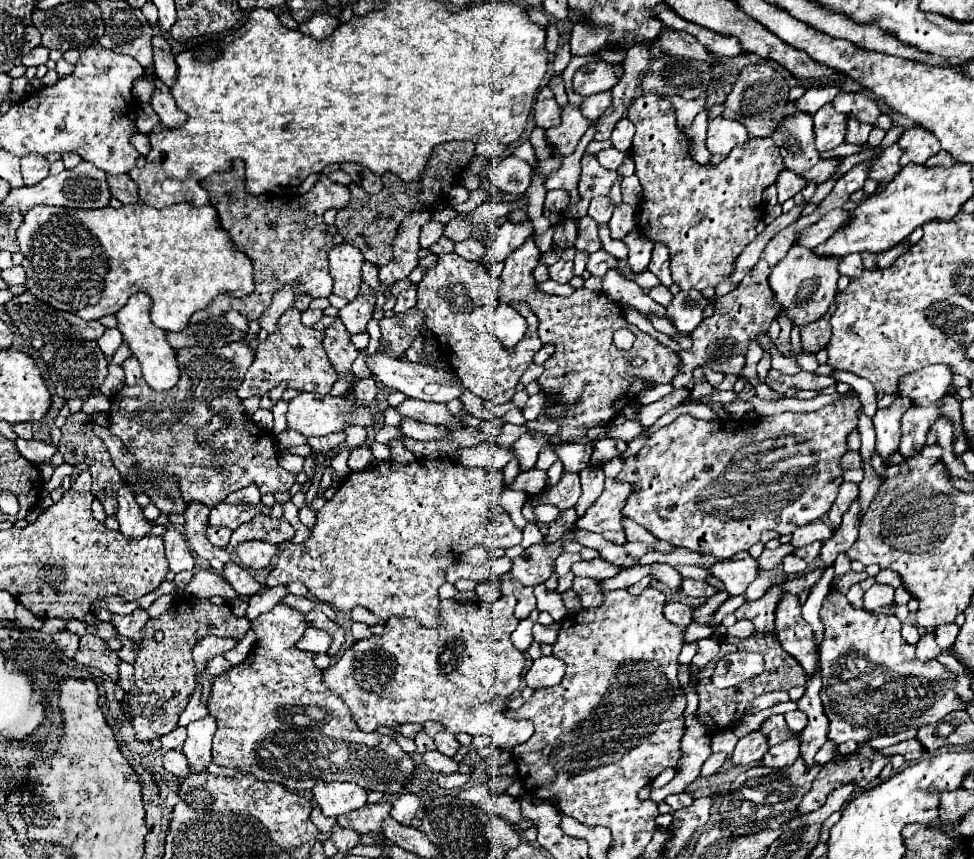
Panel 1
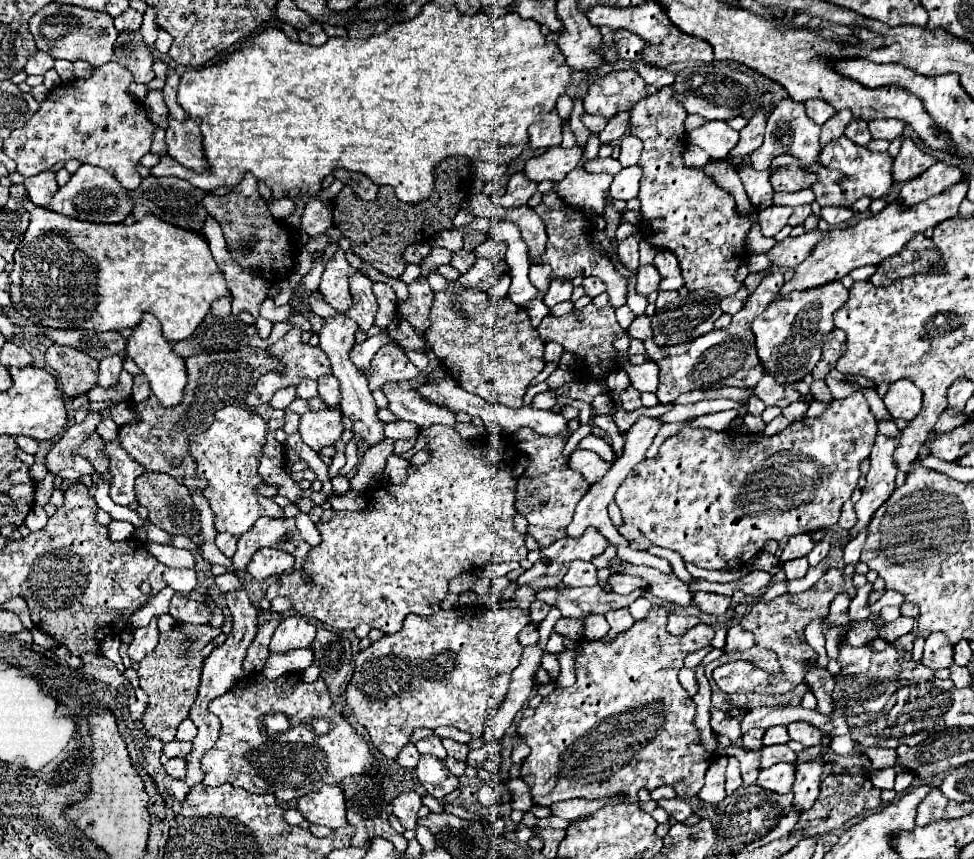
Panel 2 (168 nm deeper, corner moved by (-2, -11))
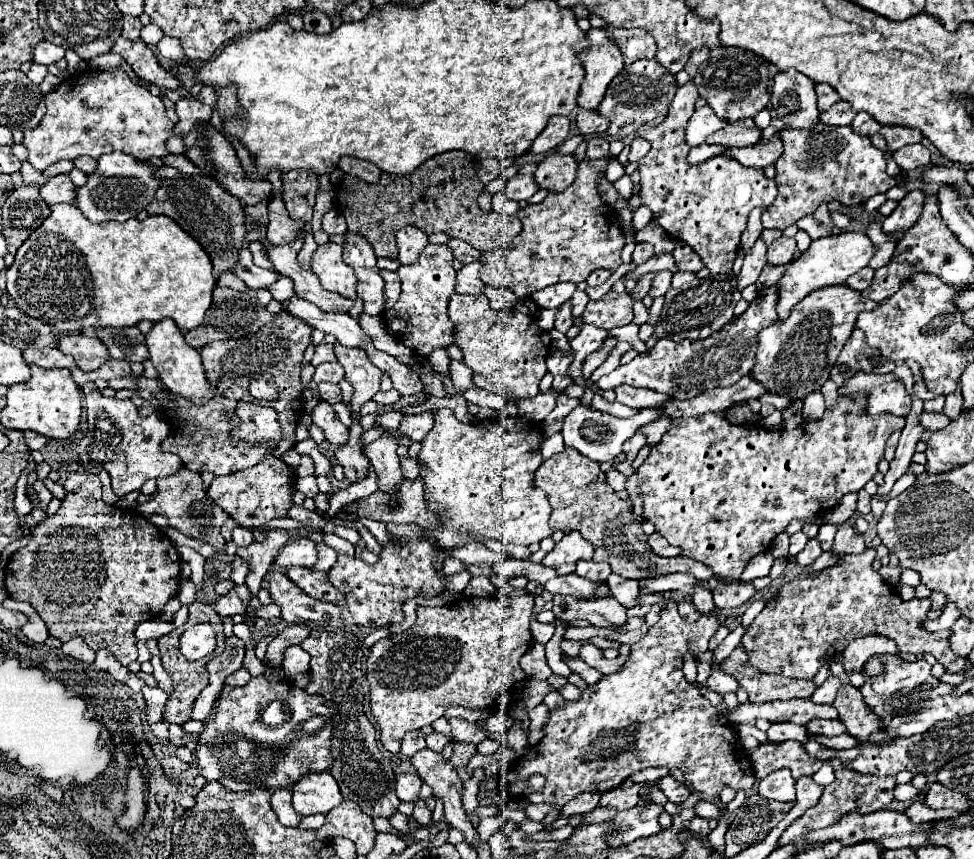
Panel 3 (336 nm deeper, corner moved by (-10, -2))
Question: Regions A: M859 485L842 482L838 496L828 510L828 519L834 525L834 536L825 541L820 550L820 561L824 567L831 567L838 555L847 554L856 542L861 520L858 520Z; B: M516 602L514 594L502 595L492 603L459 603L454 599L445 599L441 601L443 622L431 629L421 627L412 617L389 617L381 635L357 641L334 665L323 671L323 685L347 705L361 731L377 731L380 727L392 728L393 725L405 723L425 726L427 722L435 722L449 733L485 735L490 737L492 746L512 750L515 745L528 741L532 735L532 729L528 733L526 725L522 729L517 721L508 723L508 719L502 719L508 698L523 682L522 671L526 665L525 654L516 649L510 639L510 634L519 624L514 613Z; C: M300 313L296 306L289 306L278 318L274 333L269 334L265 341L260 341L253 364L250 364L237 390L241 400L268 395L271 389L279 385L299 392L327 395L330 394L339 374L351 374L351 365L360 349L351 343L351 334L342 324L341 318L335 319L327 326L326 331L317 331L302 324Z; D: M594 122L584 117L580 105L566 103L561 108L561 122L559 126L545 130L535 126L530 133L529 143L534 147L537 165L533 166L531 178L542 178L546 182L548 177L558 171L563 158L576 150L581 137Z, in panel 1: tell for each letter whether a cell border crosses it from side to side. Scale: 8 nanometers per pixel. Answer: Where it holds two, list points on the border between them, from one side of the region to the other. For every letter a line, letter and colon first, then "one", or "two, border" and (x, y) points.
A: two, border (856, 499), (841, 516), (837, 528)
B: one
C: two, border (323, 331), (325, 352), (339, 373)
D: two, border (546, 130), (546, 138), (563, 157)

